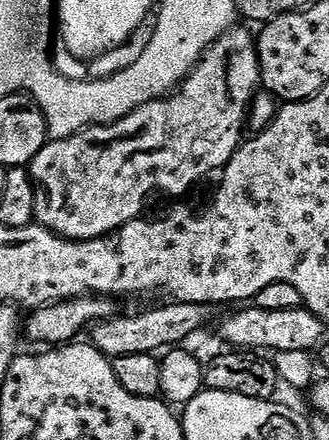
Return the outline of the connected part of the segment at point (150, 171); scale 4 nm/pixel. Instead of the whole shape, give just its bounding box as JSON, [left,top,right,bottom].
[30,29,262,242]

